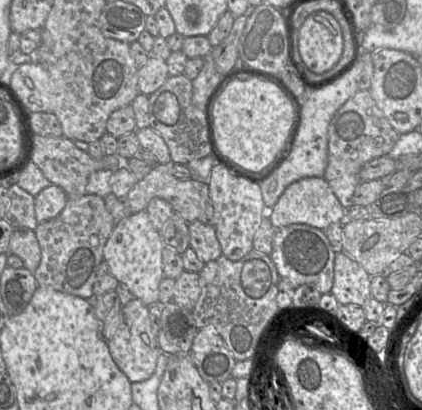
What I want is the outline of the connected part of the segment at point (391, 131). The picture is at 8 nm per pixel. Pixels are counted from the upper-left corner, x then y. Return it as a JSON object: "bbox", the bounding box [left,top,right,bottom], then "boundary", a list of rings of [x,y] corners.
{"bbox":[323,90,400,209],"boundary":[[[369,90],[358,91],[336,111],[328,126],[328,159],[323,178],[328,182],[345,209],[352,206],[352,196],[360,184],[359,171],[361,167],[372,159],[387,156],[395,146],[399,136],[400,134],[377,107]]]}

